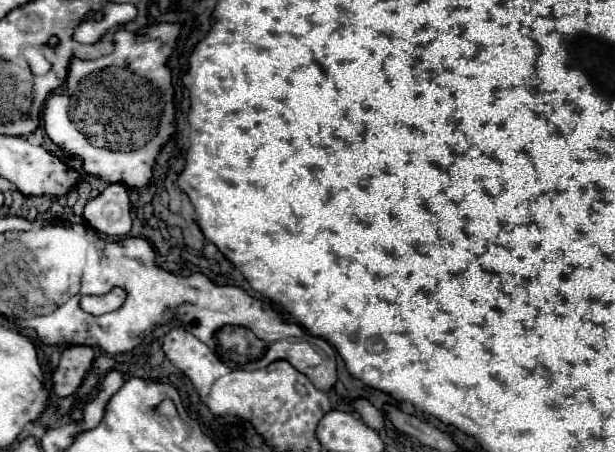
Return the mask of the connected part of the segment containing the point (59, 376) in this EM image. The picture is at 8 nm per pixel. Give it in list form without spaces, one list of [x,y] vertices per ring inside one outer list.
[[[69,345],[59,361],[59,367],[53,373],[53,385],[59,397],[67,397],[77,391],[83,383],[85,373],[91,369],[95,351],[87,345]]]

